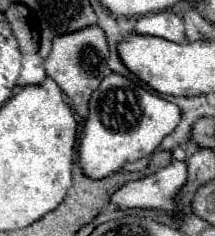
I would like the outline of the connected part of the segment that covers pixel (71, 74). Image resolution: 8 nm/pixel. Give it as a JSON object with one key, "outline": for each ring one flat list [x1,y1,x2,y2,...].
{"outline":[[97,25,83,27,81,31,73,31,73,33,57,35,53,39,53,49,45,59,47,77,51,77,67,93,75,111,81,117,85,117,85,107,89,105,91,93,101,85,101,79,109,73,107,59,109,59,107,37,105,37,105,31,99,29]]}

